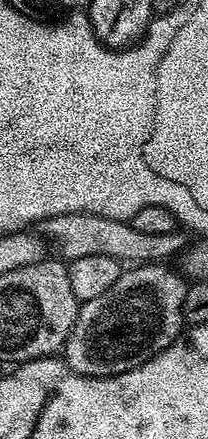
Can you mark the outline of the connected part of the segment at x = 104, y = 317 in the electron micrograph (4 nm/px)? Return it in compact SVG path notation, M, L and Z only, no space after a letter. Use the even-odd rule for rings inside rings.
M134 265L123 270L120 281L108 289L108 293L96 297L96 301L88 301L78 308L78 316L74 328L66 338L64 362L81 375L94 375L99 379L105 375L128 373L137 367L143 367L152 357L156 357L168 345L172 345L184 331L182 306L186 296L187 280L182 280L166 265Z

